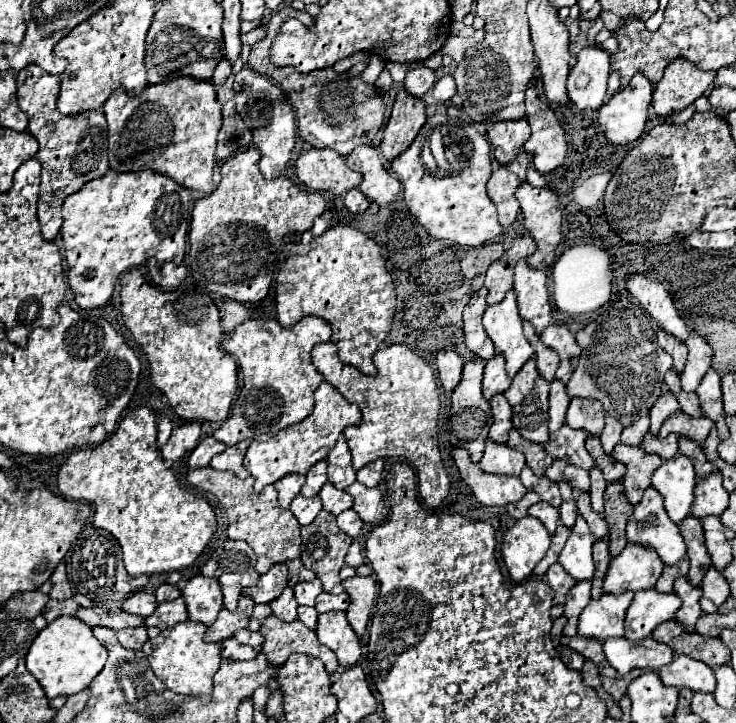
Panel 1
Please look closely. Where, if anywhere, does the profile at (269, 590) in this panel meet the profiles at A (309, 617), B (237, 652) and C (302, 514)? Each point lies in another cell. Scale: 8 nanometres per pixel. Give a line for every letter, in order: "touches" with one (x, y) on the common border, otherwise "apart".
A: apart
B: apart
C: apart

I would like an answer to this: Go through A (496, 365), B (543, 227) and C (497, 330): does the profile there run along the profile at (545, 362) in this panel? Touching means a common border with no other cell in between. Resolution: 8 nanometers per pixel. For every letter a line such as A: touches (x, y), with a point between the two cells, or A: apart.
A: apart
B: apart
C: touches (528, 340)

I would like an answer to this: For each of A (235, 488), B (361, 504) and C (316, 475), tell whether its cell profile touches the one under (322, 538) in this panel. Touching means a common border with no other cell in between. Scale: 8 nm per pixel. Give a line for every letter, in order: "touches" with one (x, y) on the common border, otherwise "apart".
A: touches (301, 541)
B: apart
C: apart

